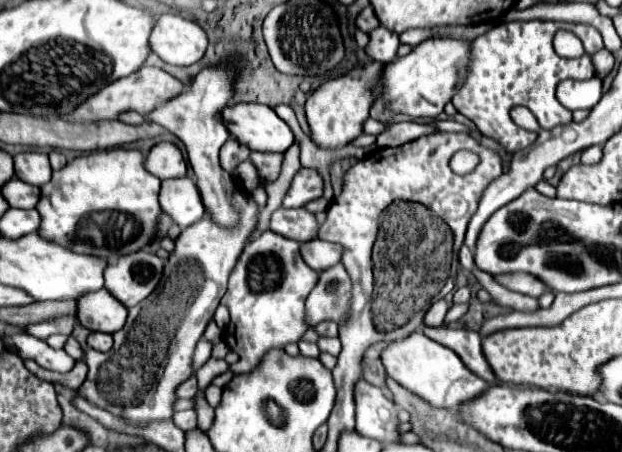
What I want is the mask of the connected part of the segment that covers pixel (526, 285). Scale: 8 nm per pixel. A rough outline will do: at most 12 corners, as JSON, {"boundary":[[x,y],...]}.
{"boundary":[[527,273],[495,275],[497,283],[541,297],[547,285]]}

